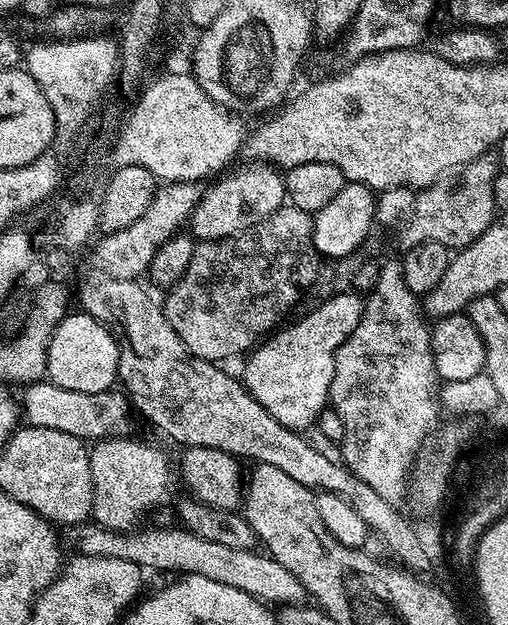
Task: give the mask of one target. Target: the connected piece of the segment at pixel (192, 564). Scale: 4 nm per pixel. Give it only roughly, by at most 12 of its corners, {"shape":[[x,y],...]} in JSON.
{"shape":[[182,526],[79,529],[79,555],[210,578],[268,606],[305,603],[263,551]]}

